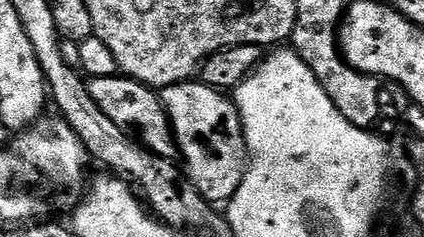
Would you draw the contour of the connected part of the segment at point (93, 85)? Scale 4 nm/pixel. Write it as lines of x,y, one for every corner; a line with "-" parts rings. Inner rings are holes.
112,75
91,77
86,87
88,96
96,100
96,108
100,108
100,112
104,112
104,116
108,116
108,120
112,120
112,124
119,126
125,134
129,134
156,156
171,160
179,157
178,141
174,138
174,129
170,127
170,118
166,114
159,91
134,78

